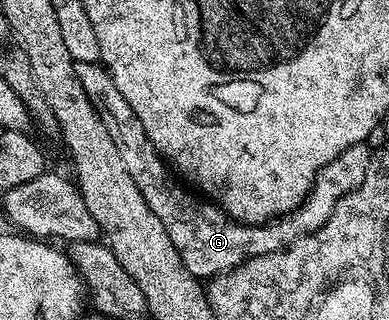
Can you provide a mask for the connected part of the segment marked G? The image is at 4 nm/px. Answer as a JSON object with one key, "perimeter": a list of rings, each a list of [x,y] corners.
{"perimeter":[[[100,62],[77,64],[77,76],[79,85],[83,85],[87,97],[91,97],[91,105],[95,105],[101,120],[115,137],[123,165],[127,165],[127,173],[131,173],[135,185],[139,185],[143,201],[147,201],[147,205],[151,205],[151,213],[163,221],[163,229],[167,231],[167,237],[171,237],[171,245],[175,245],[179,251],[183,265],[187,265],[189,272],[202,281],[208,281],[214,275],[222,275],[225,271],[233,271],[254,255],[268,255],[271,251],[282,250],[283,245],[317,231],[331,217],[335,205],[339,205],[343,196],[354,191],[363,177],[367,177],[370,144],[356,143],[351,145],[351,149],[343,149],[335,161],[331,161],[317,174],[308,197],[294,211],[268,223],[238,223],[208,198],[197,193],[188,195],[184,191],[186,188],[171,174],[155,145],[151,145],[147,133],[143,133],[143,125],[139,125],[139,117],[135,117],[131,105],[123,101],[119,89],[115,89],[115,81],[111,81],[108,71]]]}

